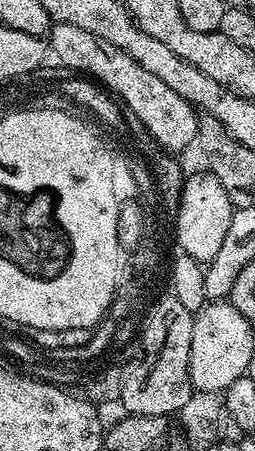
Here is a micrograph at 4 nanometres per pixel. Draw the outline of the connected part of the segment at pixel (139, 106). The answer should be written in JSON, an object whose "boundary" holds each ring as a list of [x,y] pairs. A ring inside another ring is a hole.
{"boundary":[[[55,23],[50,35],[50,50],[64,66],[69,66],[69,71],[80,76],[87,76],[95,80],[105,91],[111,92],[123,105],[129,106],[131,111],[138,116],[142,124],[148,129],[148,134],[159,146],[169,152],[184,150],[191,147],[196,140],[198,125],[198,111],[191,106],[174,88],[162,84],[158,76],[146,72],[122,48],[114,48],[114,44],[106,44],[98,36],[78,28],[74,24]]]}

